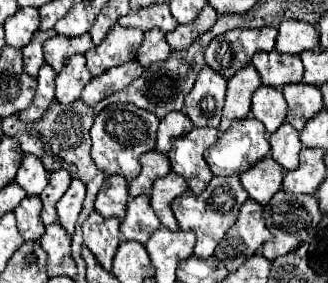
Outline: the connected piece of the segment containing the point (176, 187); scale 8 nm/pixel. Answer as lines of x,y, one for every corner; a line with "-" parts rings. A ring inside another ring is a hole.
169,173
165,177
159,177
153,183
153,191
151,191
151,207
157,213
159,221
169,229
169,231
179,231
179,225
175,221
175,215
171,211
171,203
175,197
183,195
187,191
187,183
183,177
179,177
177,173

